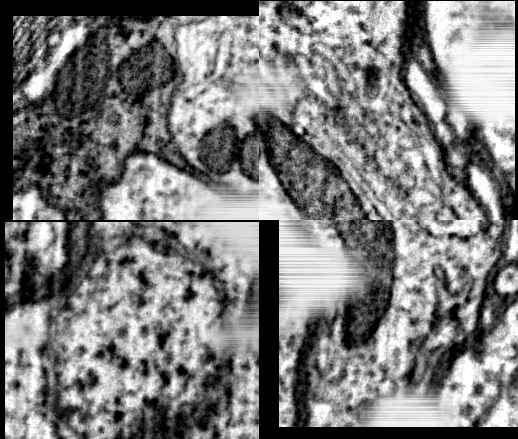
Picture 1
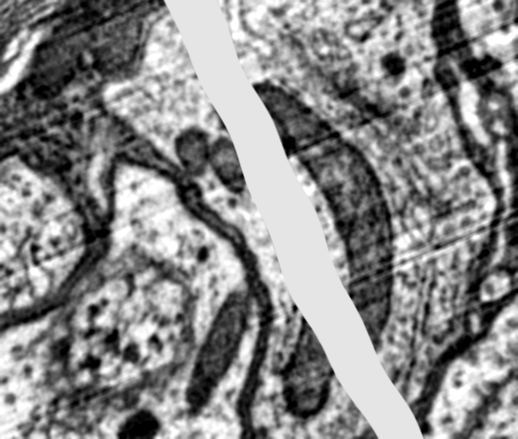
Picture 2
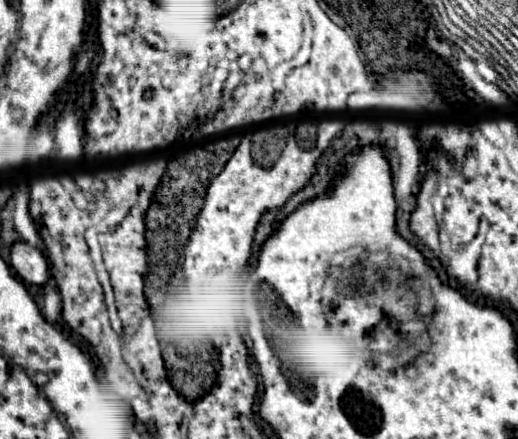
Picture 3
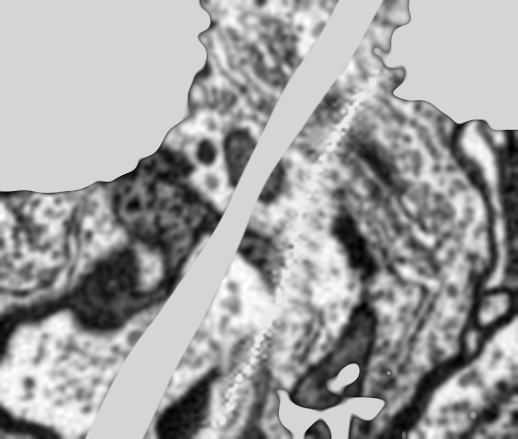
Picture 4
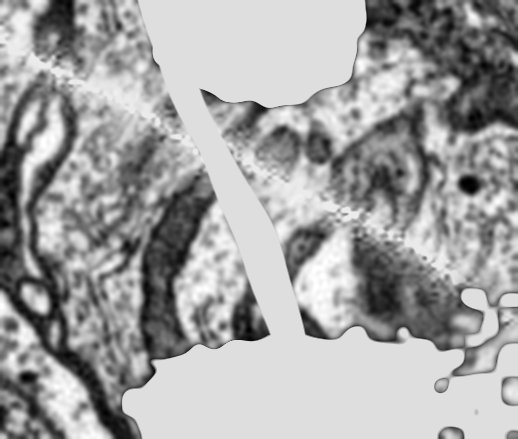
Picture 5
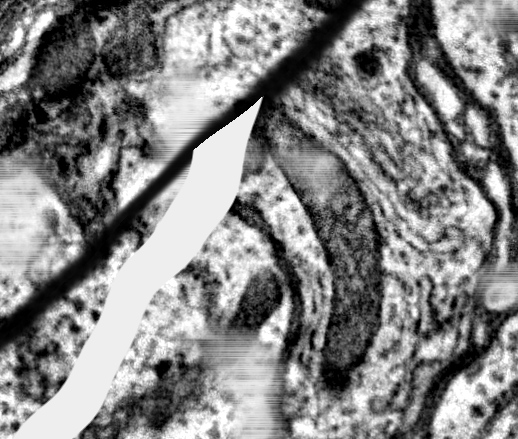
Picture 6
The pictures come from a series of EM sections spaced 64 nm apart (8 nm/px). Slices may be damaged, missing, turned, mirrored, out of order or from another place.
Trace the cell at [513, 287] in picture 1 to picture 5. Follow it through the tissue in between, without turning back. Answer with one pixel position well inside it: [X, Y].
[35, 298]

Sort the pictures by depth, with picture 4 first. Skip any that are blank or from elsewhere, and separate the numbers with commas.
4, 5, 3, 2, 6, 1

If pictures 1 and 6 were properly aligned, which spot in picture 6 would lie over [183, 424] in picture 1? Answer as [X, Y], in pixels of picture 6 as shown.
[180, 419]

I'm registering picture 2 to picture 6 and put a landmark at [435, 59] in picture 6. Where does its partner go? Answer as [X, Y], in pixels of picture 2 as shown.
[453, 53]

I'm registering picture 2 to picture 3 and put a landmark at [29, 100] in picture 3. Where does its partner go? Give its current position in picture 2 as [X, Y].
[512, 63]

